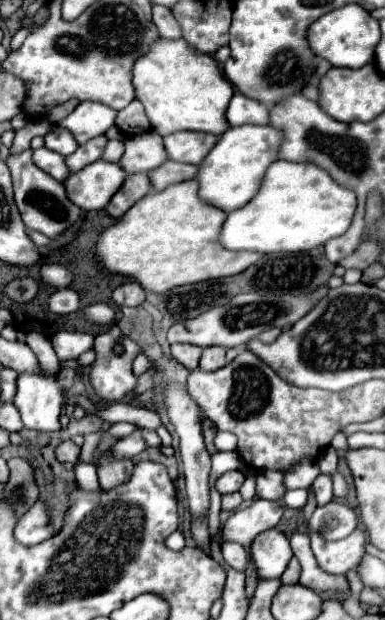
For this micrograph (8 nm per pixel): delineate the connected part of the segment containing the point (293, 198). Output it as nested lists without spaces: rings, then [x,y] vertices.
[[[275,161],[267,167],[257,195],[227,215],[219,243],[229,251],[257,253],[295,253],[325,245],[327,239],[339,237],[349,229],[355,213],[353,191],[339,187],[325,169],[313,163]]]

